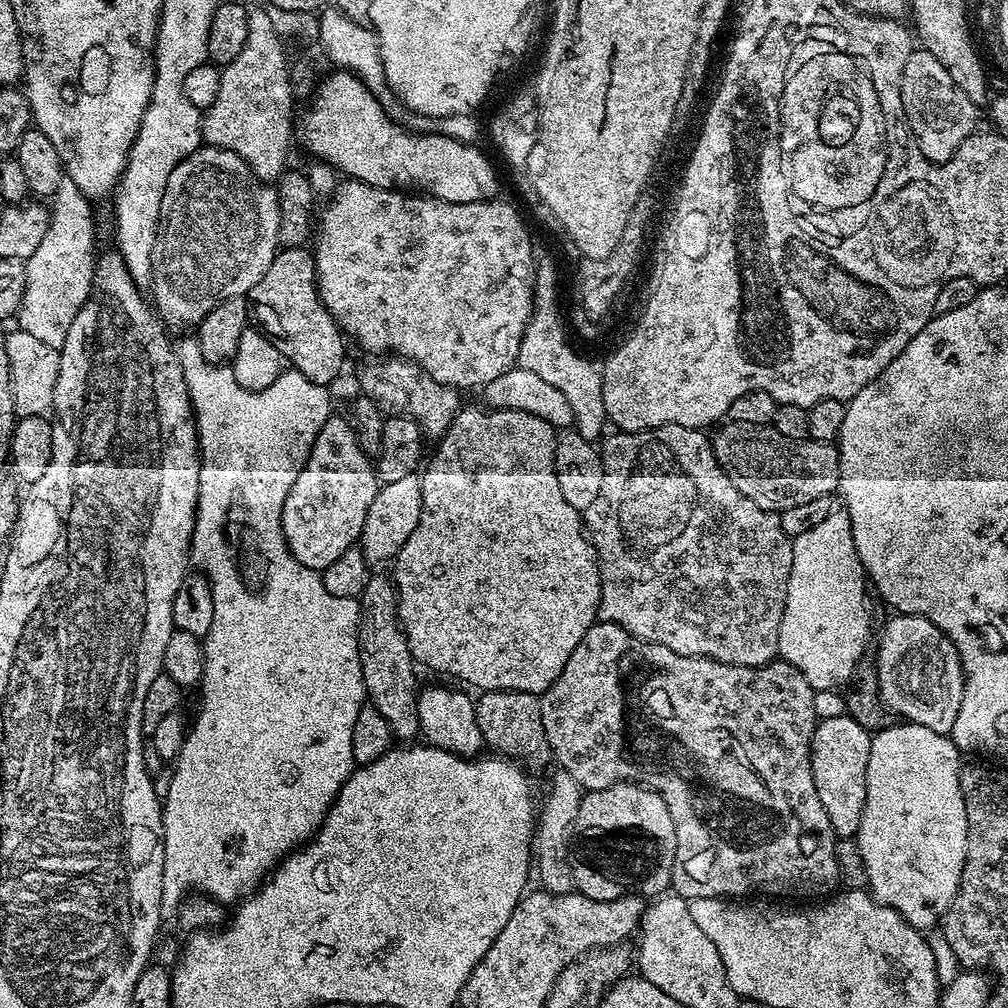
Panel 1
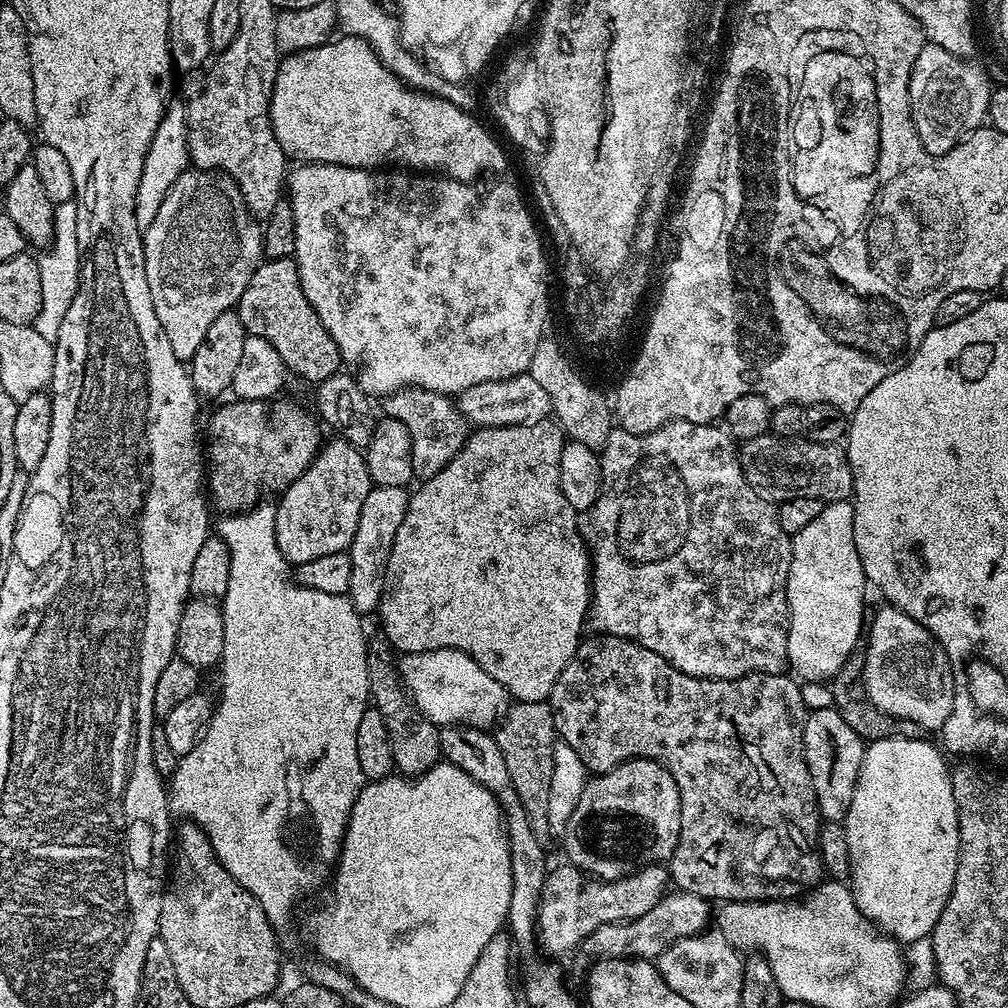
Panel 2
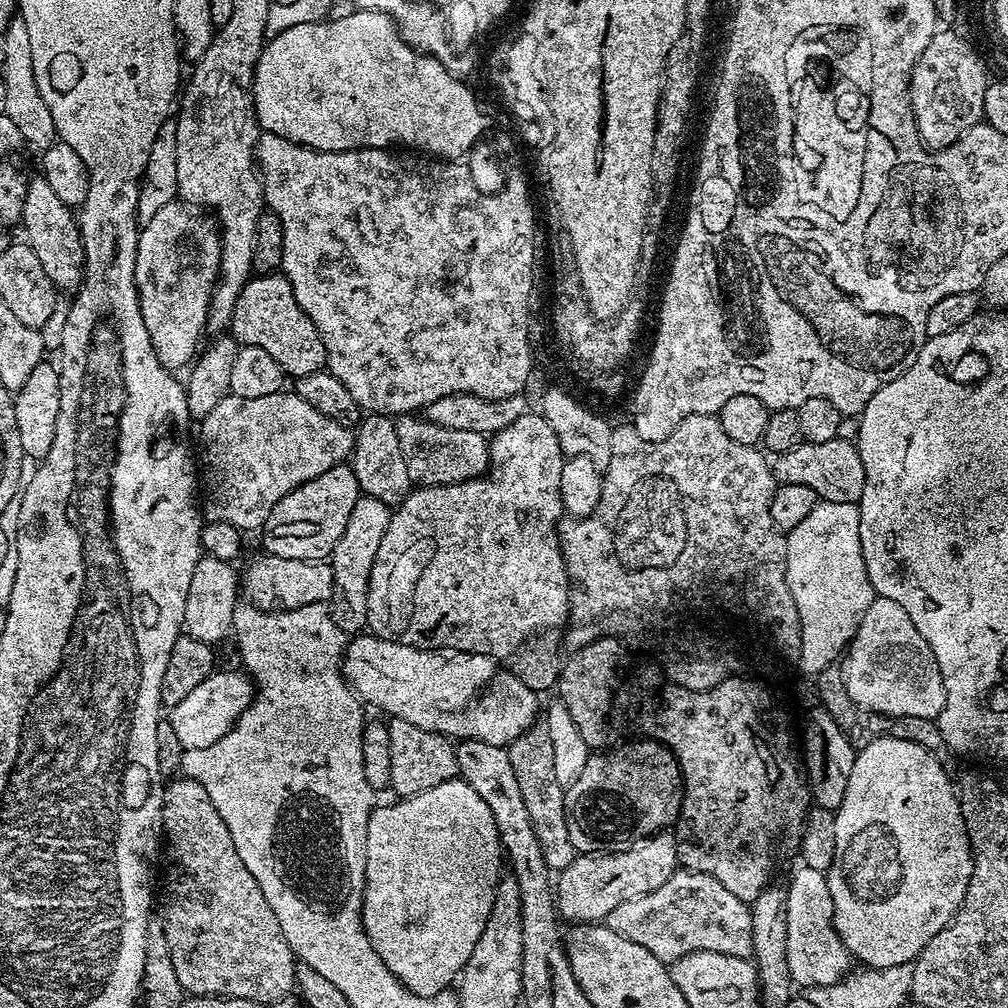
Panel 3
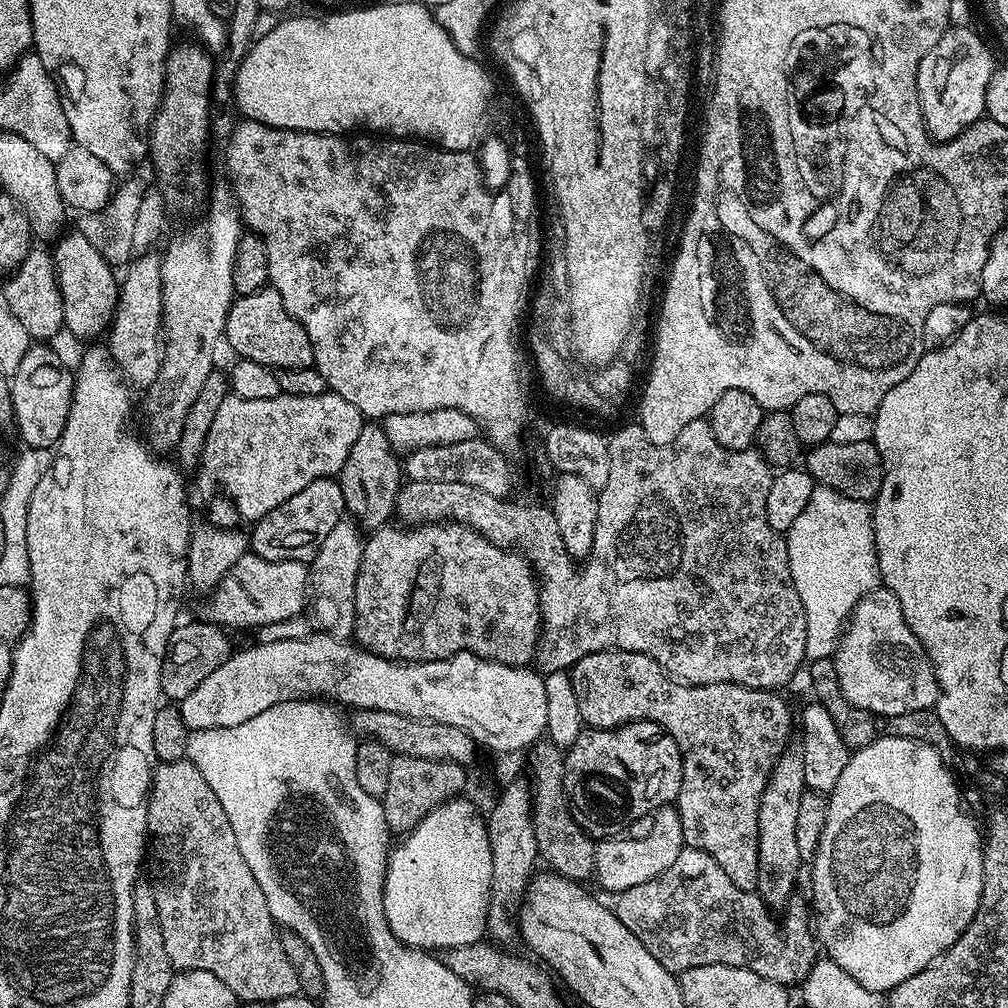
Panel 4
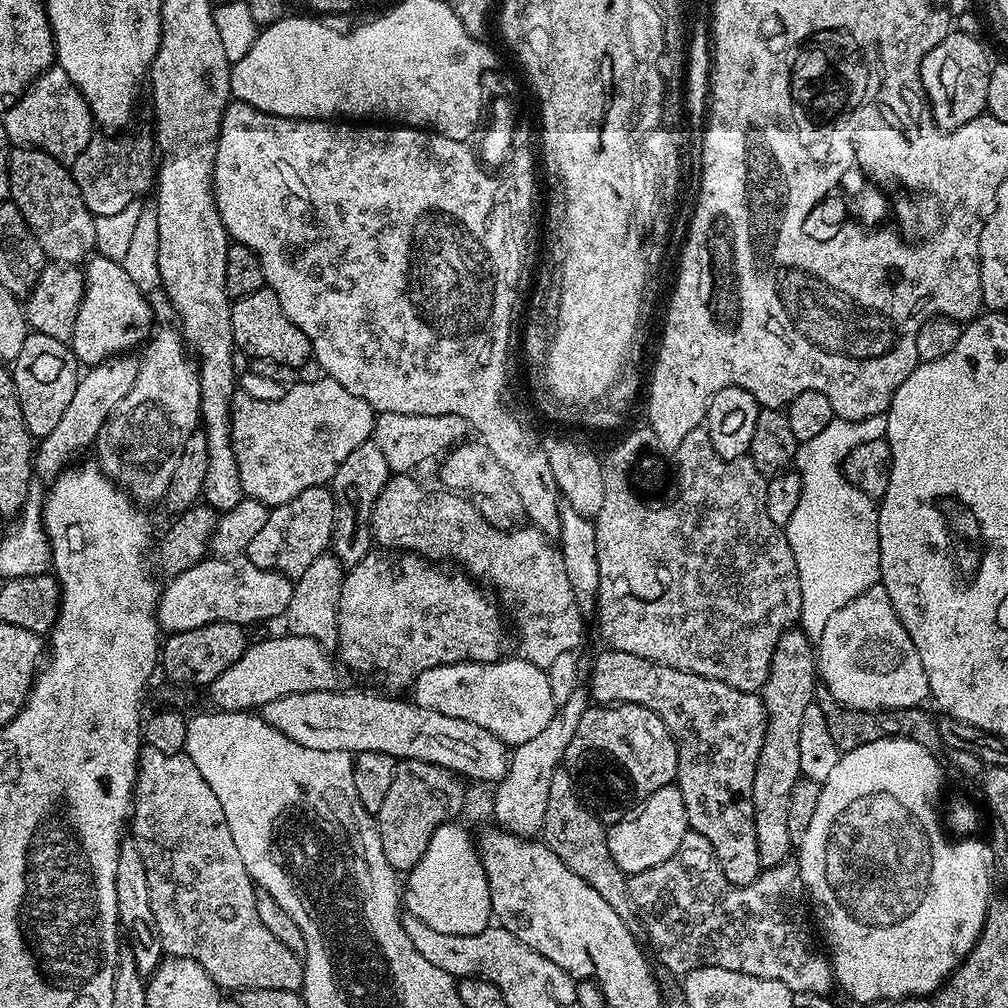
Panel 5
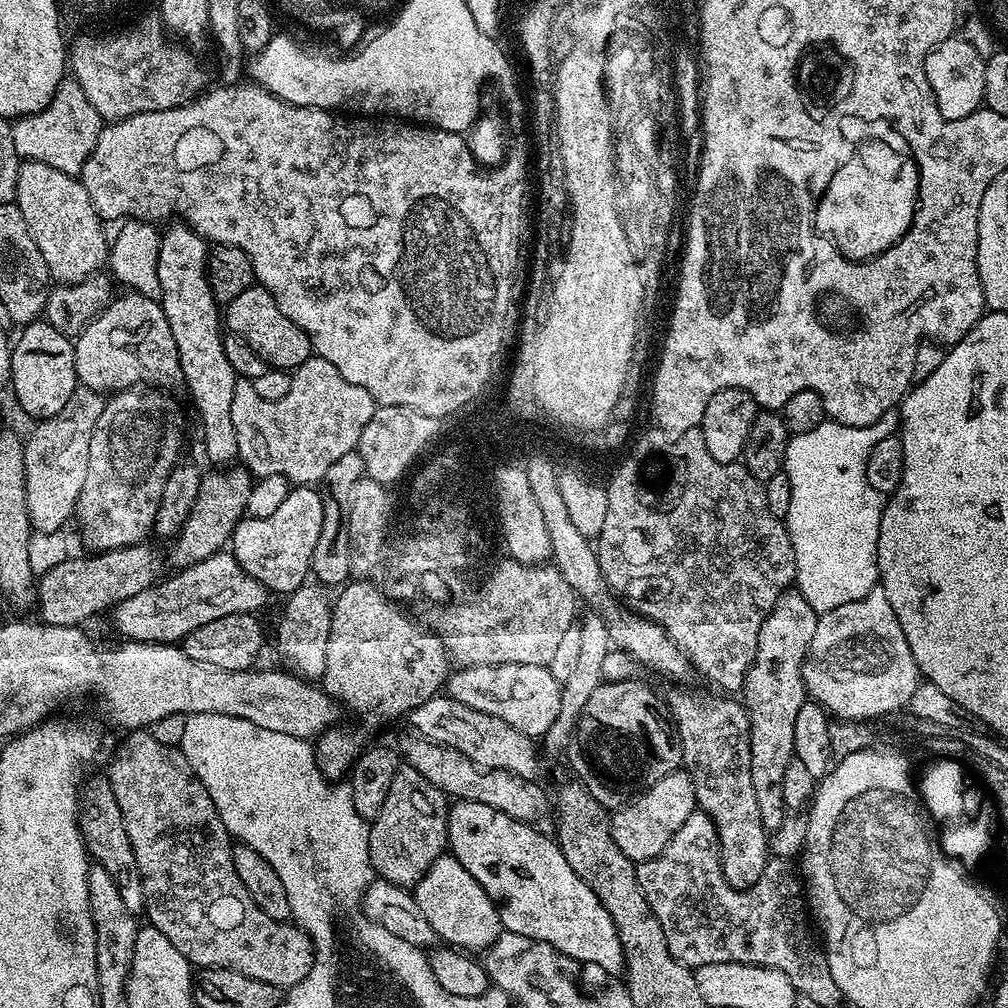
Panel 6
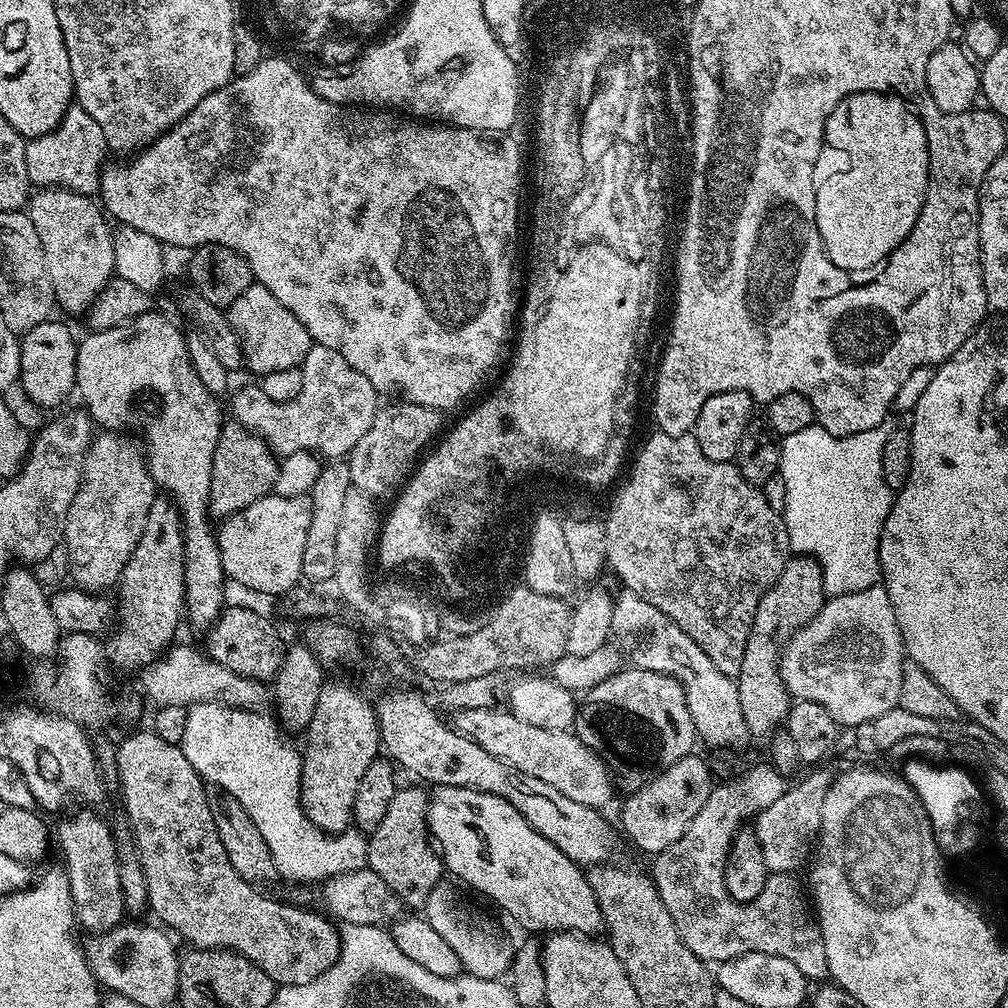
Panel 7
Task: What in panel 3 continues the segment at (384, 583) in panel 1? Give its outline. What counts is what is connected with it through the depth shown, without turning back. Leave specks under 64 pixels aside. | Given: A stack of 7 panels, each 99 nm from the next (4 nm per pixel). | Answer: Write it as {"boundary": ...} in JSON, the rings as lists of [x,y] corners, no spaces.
{"boundary":[[[389,719],[387,725],[390,734],[390,788],[397,792],[397,797],[413,796],[447,780],[457,779],[456,744],[449,737],[401,720]]]}

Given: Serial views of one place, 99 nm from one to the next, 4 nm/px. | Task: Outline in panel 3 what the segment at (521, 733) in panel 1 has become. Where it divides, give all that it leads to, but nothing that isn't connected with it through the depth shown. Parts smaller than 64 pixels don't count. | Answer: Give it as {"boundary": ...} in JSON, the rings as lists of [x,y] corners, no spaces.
{"boundary":[[[536,722],[527,728],[512,744],[509,744],[510,766],[514,766],[514,778],[518,778],[518,790],[526,811],[530,814],[530,826],[534,826],[534,838],[542,848],[542,859],[549,870],[570,866],[577,856],[577,850],[568,841],[566,818],[564,817],[565,789],[554,778],[554,754],[550,750],[550,734],[546,734],[543,723]]]}

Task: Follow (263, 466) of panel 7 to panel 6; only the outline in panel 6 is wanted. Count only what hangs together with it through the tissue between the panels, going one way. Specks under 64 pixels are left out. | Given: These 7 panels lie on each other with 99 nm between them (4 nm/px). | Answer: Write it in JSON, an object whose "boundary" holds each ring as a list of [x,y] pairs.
{"boundary":[[[243,466],[208,471],[212,472],[205,471],[201,475],[198,498],[194,498],[194,506],[190,506],[184,529],[171,541],[168,560],[173,564],[173,569],[189,568],[221,551],[231,541],[232,531],[245,519],[247,498],[254,483],[252,473]]]}

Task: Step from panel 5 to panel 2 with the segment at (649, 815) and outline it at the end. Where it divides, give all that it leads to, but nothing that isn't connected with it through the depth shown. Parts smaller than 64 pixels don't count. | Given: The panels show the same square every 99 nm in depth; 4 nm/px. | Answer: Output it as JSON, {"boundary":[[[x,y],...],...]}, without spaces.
{"boundary":[[[561,862],[544,878],[538,906],[538,944],[548,952],[568,952],[575,949],[598,926],[621,920],[633,920],[646,910],[658,906],[658,902],[670,888],[670,872],[664,864],[649,864],[637,872],[631,872],[620,880],[586,879],[572,864]]]}

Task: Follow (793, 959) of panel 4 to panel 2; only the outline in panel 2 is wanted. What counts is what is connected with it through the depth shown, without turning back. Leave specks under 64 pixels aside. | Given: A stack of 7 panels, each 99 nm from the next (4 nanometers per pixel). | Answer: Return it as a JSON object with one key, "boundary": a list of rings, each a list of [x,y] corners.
{"boundary":[[[679,890],[669,891],[651,910],[646,910],[633,920],[621,920],[598,926],[594,934],[590,934],[578,946],[578,952],[588,959],[588,962],[598,960],[622,960],[635,958],[637,960],[655,961],[674,942],[678,942],[687,936],[698,936],[705,931],[710,924],[710,912],[708,916],[709,901],[701,896],[695,896],[689,892]]]}

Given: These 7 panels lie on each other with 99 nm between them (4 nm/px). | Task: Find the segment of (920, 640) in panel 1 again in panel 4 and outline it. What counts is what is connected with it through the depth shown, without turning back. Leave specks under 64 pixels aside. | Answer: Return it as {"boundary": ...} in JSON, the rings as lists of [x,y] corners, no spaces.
{"boundary":[[[881,586],[870,590],[856,603],[840,637],[840,643],[836,645],[834,659],[842,694],[862,710],[887,718],[898,714],[910,714],[910,710],[935,709],[936,700],[940,697],[936,671],[922,642],[914,638],[914,630],[906,626],[902,606],[889,588]]]}

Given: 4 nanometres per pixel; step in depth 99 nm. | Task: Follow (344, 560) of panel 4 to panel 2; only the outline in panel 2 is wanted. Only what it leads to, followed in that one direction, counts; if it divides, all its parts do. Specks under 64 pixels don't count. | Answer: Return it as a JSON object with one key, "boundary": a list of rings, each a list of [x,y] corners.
{"boundary":[[[374,486],[366,494],[366,502],[362,502],[358,530],[354,530],[352,545],[347,551],[350,560],[350,584],[346,593],[361,614],[375,613],[379,609],[384,593],[386,562],[394,546],[394,534],[398,526],[402,526],[402,518],[406,518],[408,497],[409,493],[398,486]]]}

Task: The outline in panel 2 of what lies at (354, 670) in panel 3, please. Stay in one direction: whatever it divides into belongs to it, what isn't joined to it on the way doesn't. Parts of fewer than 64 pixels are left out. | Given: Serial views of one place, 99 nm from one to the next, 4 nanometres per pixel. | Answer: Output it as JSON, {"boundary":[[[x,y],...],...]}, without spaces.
{"boundary":[[[439,648],[433,652],[405,652],[399,659],[400,683],[431,724],[459,724],[488,730],[510,707],[510,697],[502,682],[494,682],[494,678],[490,678],[490,674],[464,652]]]}

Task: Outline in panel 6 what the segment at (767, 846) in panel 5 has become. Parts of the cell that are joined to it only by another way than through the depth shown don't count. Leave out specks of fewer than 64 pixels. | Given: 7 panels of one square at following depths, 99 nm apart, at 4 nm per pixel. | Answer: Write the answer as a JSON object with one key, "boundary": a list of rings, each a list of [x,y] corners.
{"boundary":[[[799,590],[781,594],[770,614],[764,617],[762,630],[758,630],[758,650],[744,679],[742,703],[750,722],[750,782],[754,782],[754,799],[762,813],[762,826],[770,834],[782,826],[786,815],[782,782],[794,757],[794,721],[806,703],[802,666],[819,621],[814,606],[802,598]]]}

